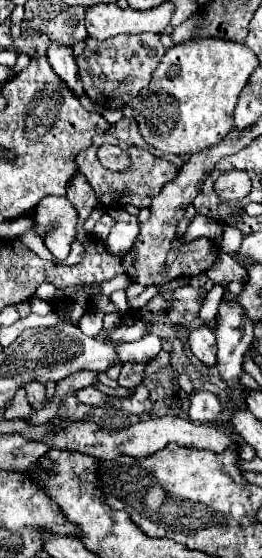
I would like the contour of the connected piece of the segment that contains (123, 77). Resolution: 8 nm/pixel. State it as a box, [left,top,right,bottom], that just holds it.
[77,32,165,108]

